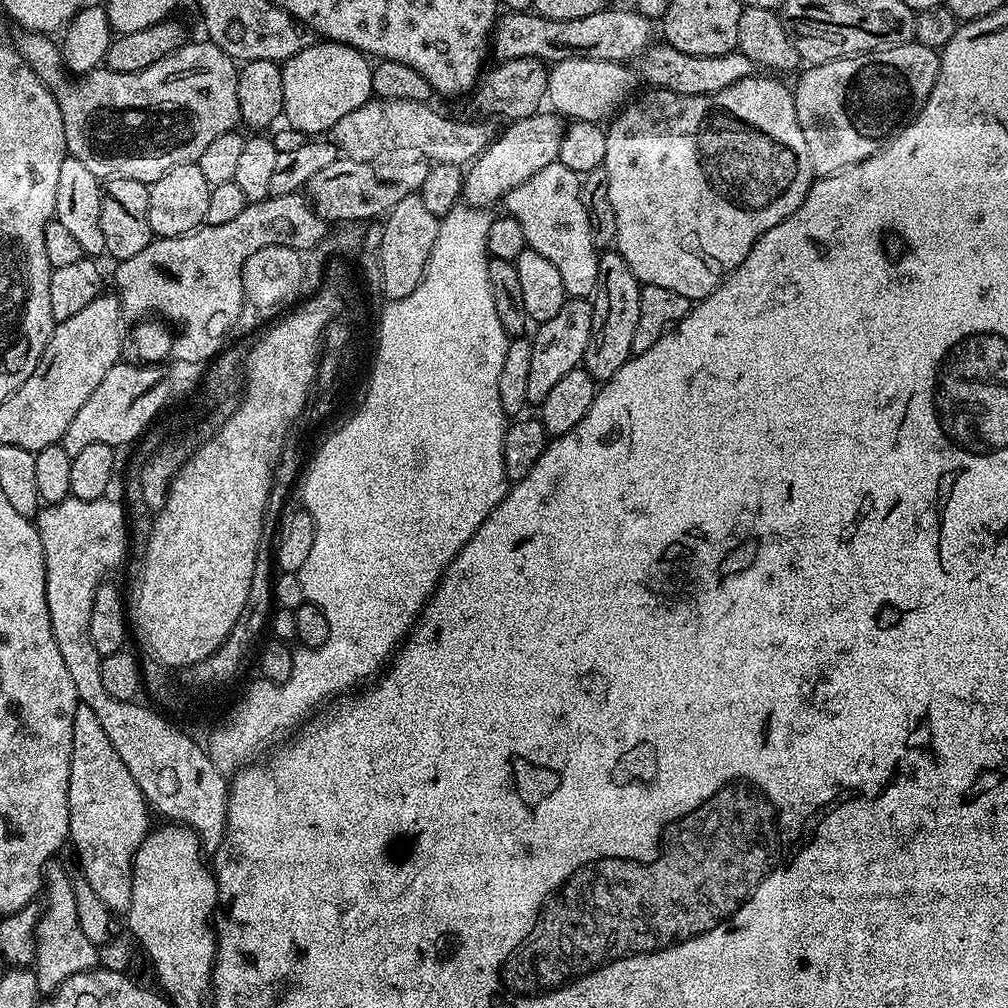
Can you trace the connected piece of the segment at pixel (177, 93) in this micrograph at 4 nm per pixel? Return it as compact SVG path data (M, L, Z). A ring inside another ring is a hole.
M24 32L19 37L18 47L25 62L34 70L34 74L38 74L38 78L44 85L50 89L54 89L54 95L58 106L62 110L62 126L66 134L66 146L68 147L68 156L71 159L82 162L82 166L86 166L86 170L90 170L90 174L100 177L101 181L110 178L134 178L143 184L152 185L155 180L162 178L162 174L166 174L166 170L170 170L174 166L186 166L187 164L195 164L202 158L202 150L206 150L206 146L210 146L210 142L214 142L214 138L218 138L221 134L237 131L238 125L241 123L240 107L238 106L238 71L237 61L231 56L227 56L218 45L211 42L203 42L204 44L185 43L183 48L179 48L174 54L170 54L166 58L162 58L162 62L154 62L154 66L146 66L146 70L138 70L137 72L111 72L107 66L101 66L92 69L91 72L83 73L73 84L56 85L56 64L58 68L58 44L55 39L49 38L47 35L38 32Z

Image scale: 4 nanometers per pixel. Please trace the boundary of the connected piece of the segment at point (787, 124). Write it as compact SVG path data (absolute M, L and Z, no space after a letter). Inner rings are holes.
M753 74L734 82L734 86L730 86L724 92L705 96L648 90L652 92L646 93L641 100L633 99L627 106L621 107L615 113L611 123L607 125L604 169L606 178L610 182L610 206L614 206L616 219L614 248L630 266L630 270L641 285L649 284L662 286L665 290L675 290L678 294L682 294L682 298L693 302L704 300L723 282L724 277L729 276L738 266L742 266L746 254L750 254L750 250L758 242L758 238L762 238L762 234L774 230L778 222L790 218L790 214L794 214L794 210L802 206L814 179L810 166L810 150L806 150L806 138L802 138L802 126L798 126L796 97L790 91L789 85L787 88L776 80L779 79L768 74Z

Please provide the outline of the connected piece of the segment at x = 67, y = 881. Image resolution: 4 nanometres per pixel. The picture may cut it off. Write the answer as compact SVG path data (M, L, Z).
M60 862L49 863L46 869L48 905L42 908L36 927L35 987L44 994L53 994L68 978L91 972L98 964L98 946L86 938L79 925L77 899L70 876Z

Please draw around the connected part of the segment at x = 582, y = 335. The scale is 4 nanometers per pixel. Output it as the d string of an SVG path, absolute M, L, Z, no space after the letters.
M569 298L565 300L562 310L554 314L554 318L550 318L535 330L536 336L531 337L534 358L530 358L526 398L529 405L539 406L562 377L570 374L570 370L581 367L592 333L591 303L584 298Z

